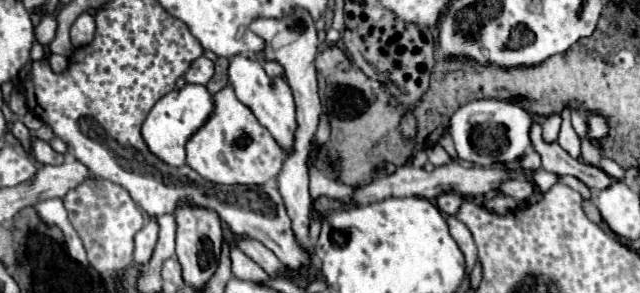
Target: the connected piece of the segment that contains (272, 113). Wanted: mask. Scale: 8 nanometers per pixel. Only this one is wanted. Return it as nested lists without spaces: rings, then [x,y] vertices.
[[[237,55],[229,63],[229,85],[233,87],[237,99],[253,111],[257,121],[275,137],[275,141],[289,151],[297,121],[295,121],[293,95],[287,81],[283,77],[269,77],[257,59],[247,55]]]

